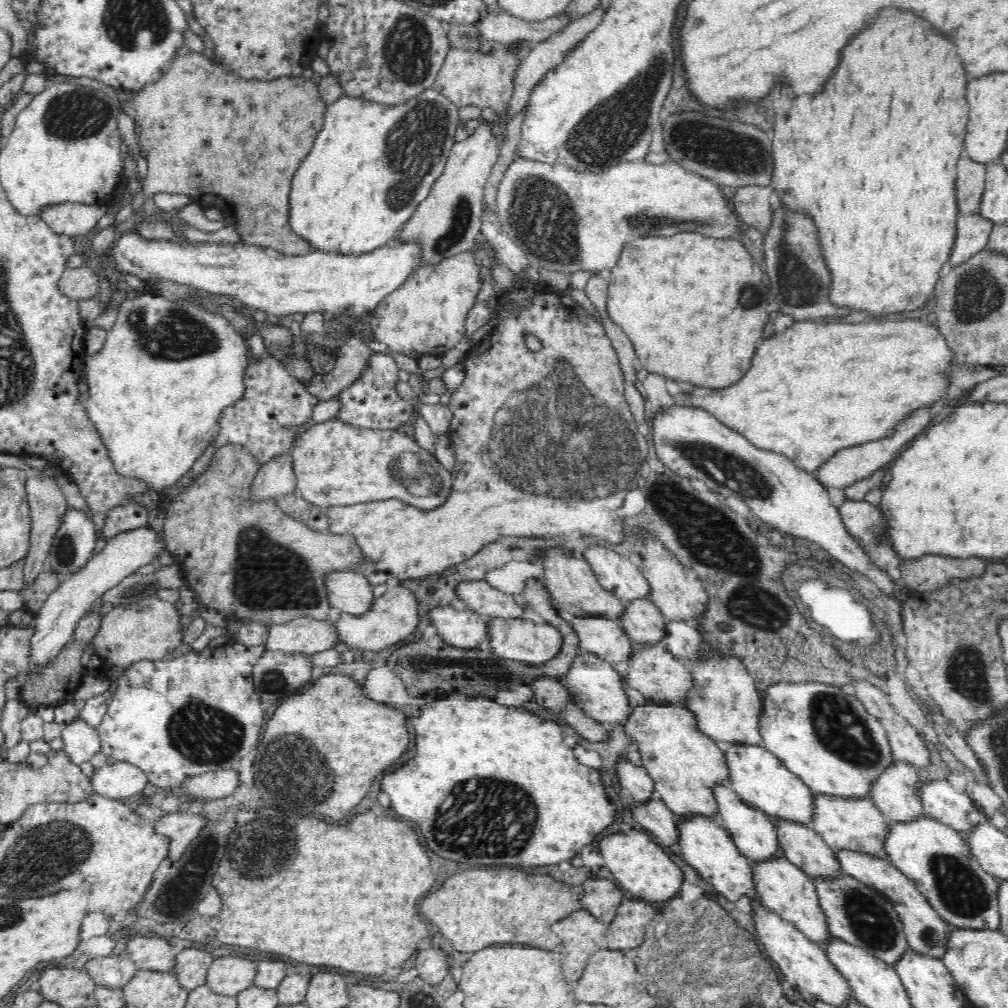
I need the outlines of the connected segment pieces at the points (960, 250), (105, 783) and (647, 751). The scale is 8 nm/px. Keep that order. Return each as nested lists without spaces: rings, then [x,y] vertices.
[[[978,214],[958,215],[955,222],[954,244],[948,255],[946,267],[958,266],[985,250],[993,226],[994,224]]]
[[[124,759],[95,769],[91,781],[95,794],[121,801],[142,794],[149,782],[144,770]]]
[[[652,703],[637,706],[633,709],[631,718],[623,724],[625,730],[638,744],[642,766],[653,780],[653,785],[660,794],[665,805],[679,818],[703,816],[708,820],[718,821],[718,801],[715,798],[715,788],[724,786],[730,780],[730,770],[727,765],[726,754],[716,746],[716,742],[706,736],[697,726],[694,711],[686,706],[660,706]]]

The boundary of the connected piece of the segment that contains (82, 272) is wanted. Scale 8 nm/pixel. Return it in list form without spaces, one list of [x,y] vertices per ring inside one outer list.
[[[86,265],[66,268],[57,278],[57,287],[71,299],[92,298],[99,290],[99,276]]]

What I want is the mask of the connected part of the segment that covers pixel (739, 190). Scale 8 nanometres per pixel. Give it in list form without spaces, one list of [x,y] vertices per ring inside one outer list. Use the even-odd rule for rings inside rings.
[[[717,186],[728,199],[731,208],[735,210],[736,216],[744,224],[756,227],[761,233],[766,232],[765,228],[771,221],[773,211],[770,200],[773,188],[769,186]]]

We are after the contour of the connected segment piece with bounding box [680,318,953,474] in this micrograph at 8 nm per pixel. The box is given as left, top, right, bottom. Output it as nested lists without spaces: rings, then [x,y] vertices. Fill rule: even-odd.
[[[911,318],[856,324],[800,321],[758,344],[752,366],[740,382],[728,388],[683,384],[686,392],[680,406],[700,408],[744,436],[756,449],[783,455],[812,474],[836,450],[879,439],[891,433],[893,424],[912,409],[939,403],[949,390],[943,370],[952,360],[951,350],[929,321]]]

